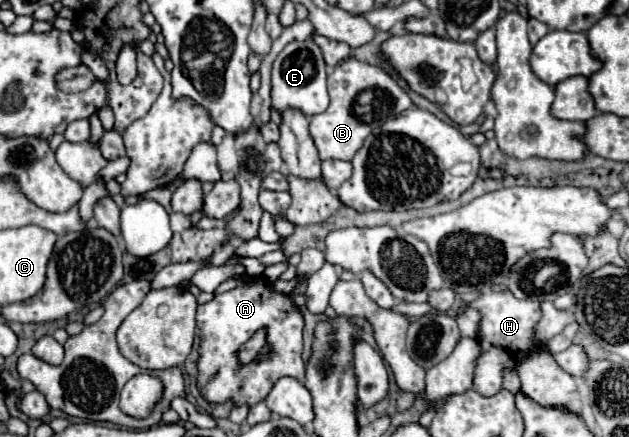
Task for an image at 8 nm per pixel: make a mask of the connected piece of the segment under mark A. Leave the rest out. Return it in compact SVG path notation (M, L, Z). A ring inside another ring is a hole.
M254 279L252 285L238 287L216 295L210 303L198 307L198 335L202 339L200 351L202 357L198 361L198 389L200 395L210 403L224 403L234 399L236 405L248 403L256 405L264 401L274 387L274 383L282 377L304 379L304 361L302 361L302 327L304 319L290 297L274 293L270 281ZM268 327L268 341L272 343L272 357L264 363L238 365L240 345L246 343L256 329Z

